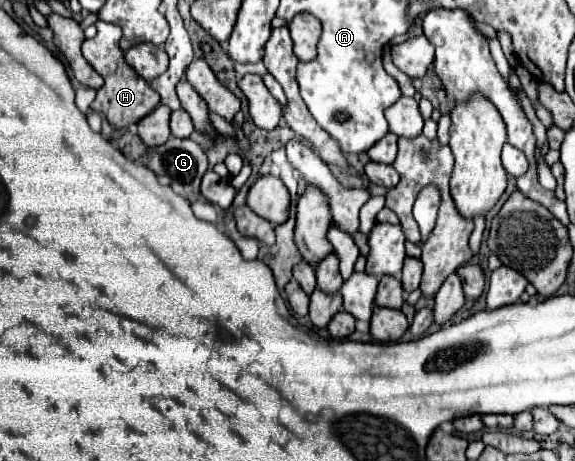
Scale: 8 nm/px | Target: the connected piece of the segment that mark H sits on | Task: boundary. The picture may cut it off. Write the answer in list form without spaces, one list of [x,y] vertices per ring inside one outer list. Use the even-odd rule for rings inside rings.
[[[97,20],[95,22],[97,36],[83,42],[83,56],[85,60],[103,76],[105,84],[97,90],[97,98],[93,100],[91,108],[97,112],[103,112],[113,128],[127,128],[141,118],[145,118],[149,112],[153,112],[159,106],[159,96],[153,92],[149,82],[145,82],[133,68],[129,68],[123,60],[123,50],[119,48],[121,28],[115,24],[107,24]]]

